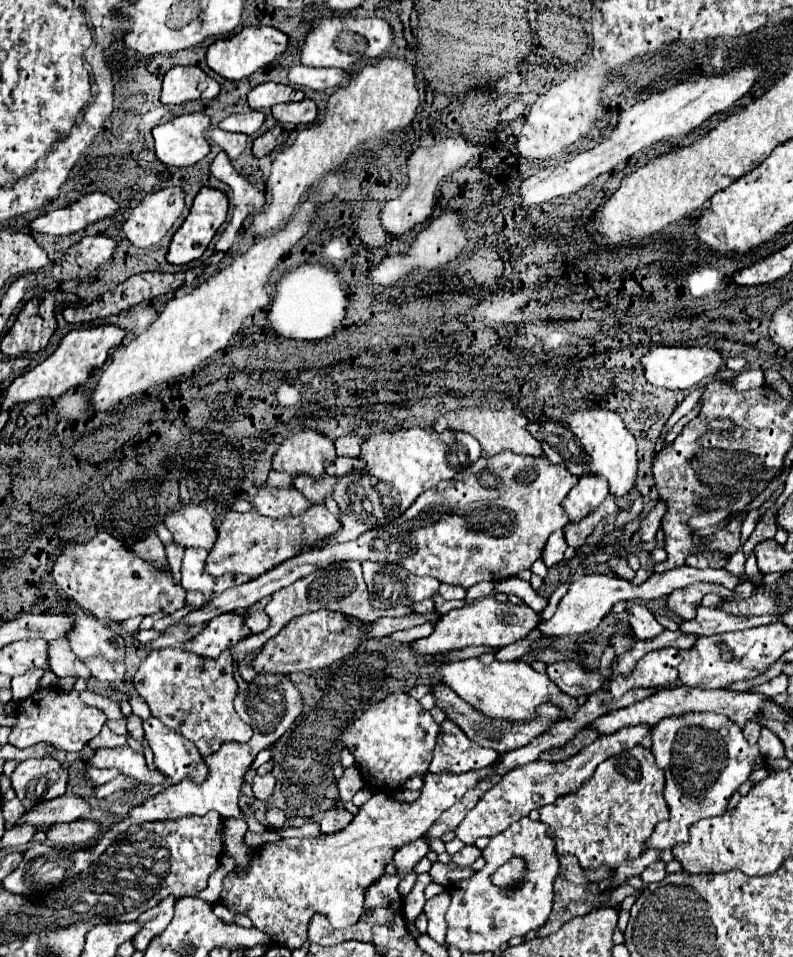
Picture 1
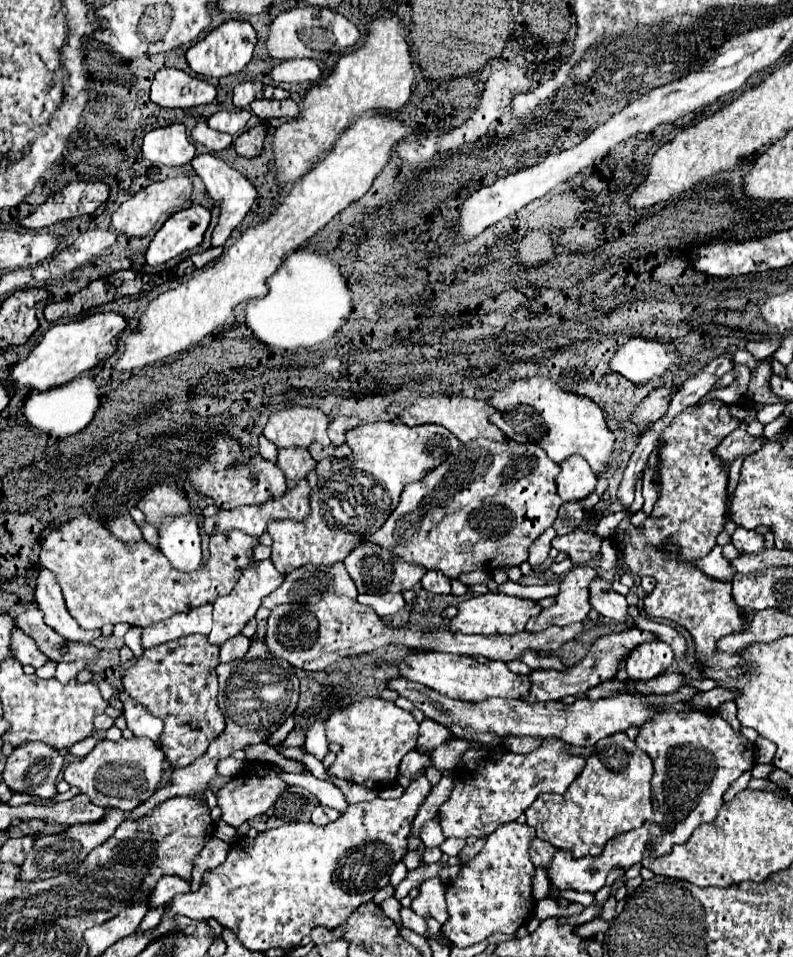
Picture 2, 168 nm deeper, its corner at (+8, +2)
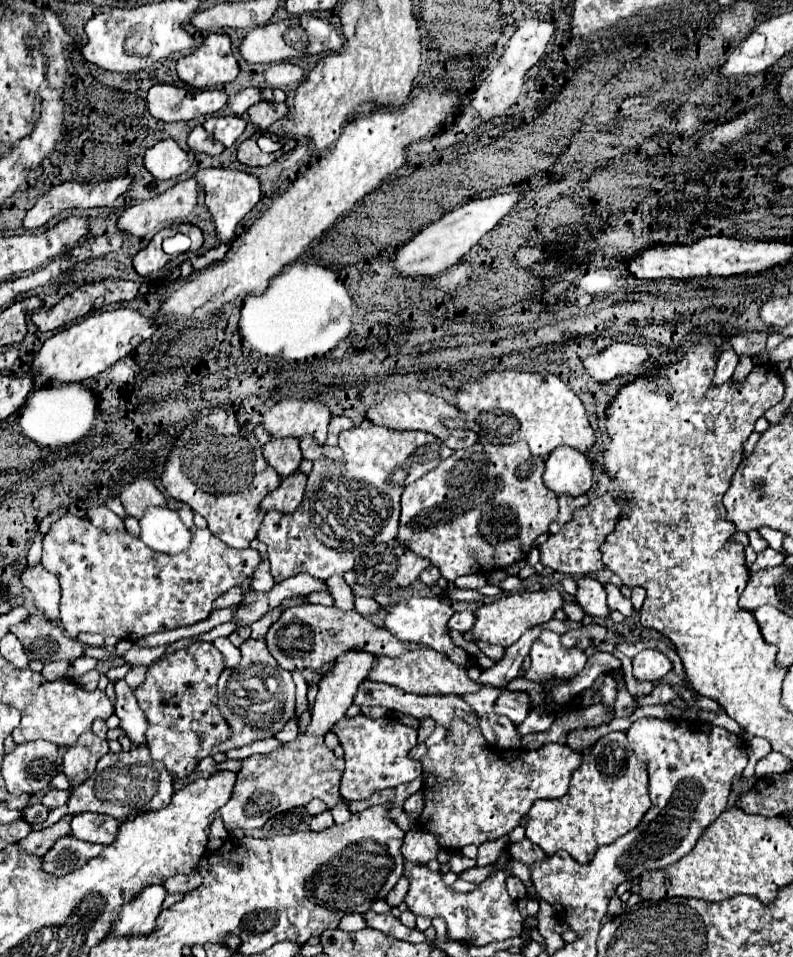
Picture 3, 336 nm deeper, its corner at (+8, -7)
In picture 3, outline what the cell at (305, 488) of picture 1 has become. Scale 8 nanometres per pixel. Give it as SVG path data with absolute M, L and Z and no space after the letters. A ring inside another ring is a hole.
M273 438L263 448L263 456L265 456L265 460L269 460L269 464L277 470L277 474L281 478L291 476L291 472L297 472L301 466L301 460L303 460L299 440L295 440L295 438L283 438L283 440Z

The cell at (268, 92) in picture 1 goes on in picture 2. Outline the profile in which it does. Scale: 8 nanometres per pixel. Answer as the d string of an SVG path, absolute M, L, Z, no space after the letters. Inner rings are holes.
M245 81L239 83L233 89L233 105L239 109L245 109L251 101L255 99L273 99L273 87L271 85L261 85L259 81Z

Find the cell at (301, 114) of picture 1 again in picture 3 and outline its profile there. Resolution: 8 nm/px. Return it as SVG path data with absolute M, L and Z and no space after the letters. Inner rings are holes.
M271 102L253 104L253 106L247 110L251 122L253 122L257 128L261 128L261 130L269 128L275 120L285 118L287 112L289 112L289 110L287 110L285 104L271 104Z

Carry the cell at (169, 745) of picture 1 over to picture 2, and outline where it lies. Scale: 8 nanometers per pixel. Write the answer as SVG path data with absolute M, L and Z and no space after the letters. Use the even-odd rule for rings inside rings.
M133 699L123 701L123 715L127 721L127 727L133 731L135 737L149 737L151 741L159 741L159 735L163 731L163 721L153 717L141 703L135 703Z

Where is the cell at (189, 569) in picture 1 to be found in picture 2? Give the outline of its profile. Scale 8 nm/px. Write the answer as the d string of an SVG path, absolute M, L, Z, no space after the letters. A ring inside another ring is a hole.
M175 515L159 527L159 549L179 571L191 573L201 563L201 535L195 515Z

